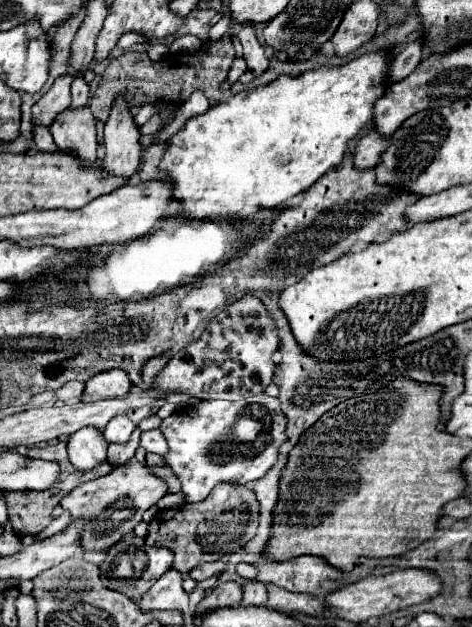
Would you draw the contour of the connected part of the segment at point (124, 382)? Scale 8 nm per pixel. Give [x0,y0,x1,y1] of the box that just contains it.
[81,369,131,401]

